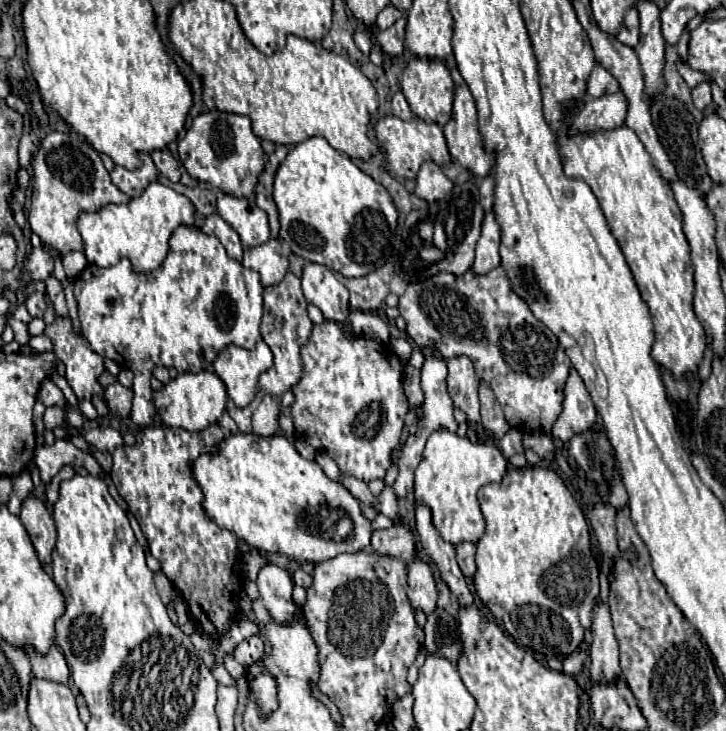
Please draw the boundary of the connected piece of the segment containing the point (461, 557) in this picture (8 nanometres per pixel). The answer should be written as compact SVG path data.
M459 544L457 546L457 562L459 562L459 568L463 570L463 574L467 578L473 578L475 576L475 546L473 544Z

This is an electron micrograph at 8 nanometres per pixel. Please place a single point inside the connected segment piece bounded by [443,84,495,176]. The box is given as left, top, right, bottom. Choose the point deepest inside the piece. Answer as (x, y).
(465, 143)

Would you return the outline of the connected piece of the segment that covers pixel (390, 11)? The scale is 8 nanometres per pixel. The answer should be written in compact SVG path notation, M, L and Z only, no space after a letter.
M387 6L387 8L383 8L381 12L379 12L379 16L377 16L377 26L381 28L381 30L385 30L385 28L389 28L389 26L393 26L399 18L403 18L405 14L403 12L399 12L395 6Z

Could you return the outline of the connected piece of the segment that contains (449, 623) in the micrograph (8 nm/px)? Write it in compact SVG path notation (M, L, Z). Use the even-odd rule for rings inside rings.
M437 608L437 616L427 618L425 646L409 670L409 682L413 685L413 682L417 680L417 670L423 666L427 656L435 654L435 656L445 658L455 664L459 660L461 652L463 652L463 642L461 642L461 632L459 632L455 616L451 616L443 608Z

